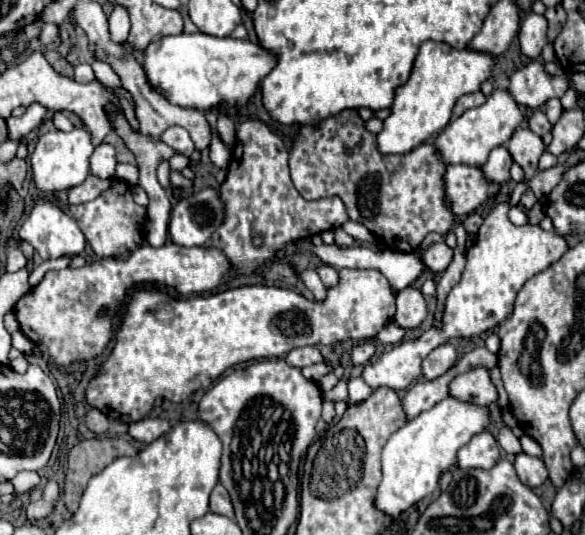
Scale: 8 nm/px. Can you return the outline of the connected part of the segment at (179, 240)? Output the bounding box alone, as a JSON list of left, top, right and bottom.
[168,189,224,247]

